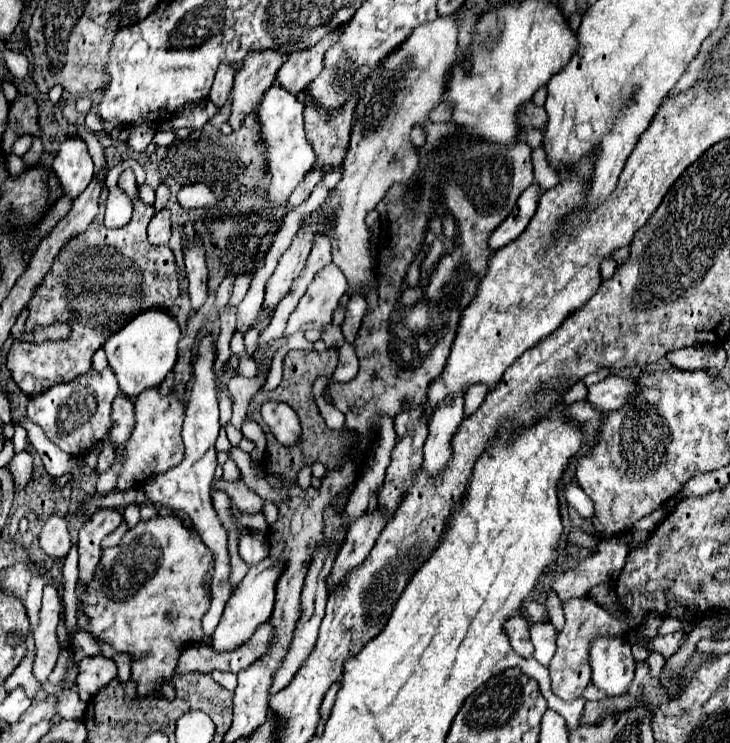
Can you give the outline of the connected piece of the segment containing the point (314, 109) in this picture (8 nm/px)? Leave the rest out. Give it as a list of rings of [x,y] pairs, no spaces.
[[[303,92],[297,96],[299,102],[305,104],[305,136],[315,148],[317,164],[315,166],[331,166],[337,168],[343,164],[347,154],[349,134],[351,134],[351,116],[359,94],[351,98],[341,110],[327,116],[317,104],[313,104]]]

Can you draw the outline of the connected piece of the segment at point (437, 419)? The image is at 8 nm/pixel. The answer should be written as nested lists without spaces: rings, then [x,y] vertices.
[[[467,388],[455,392],[453,396],[447,396],[429,418],[429,438],[425,442],[425,462],[423,468],[437,476],[445,466],[447,460],[451,460],[451,436],[457,432],[459,422],[465,418],[465,396]]]

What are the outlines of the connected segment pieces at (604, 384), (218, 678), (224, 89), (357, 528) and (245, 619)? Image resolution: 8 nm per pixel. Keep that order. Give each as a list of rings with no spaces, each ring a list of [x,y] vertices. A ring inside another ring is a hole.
[[[607,376],[605,380],[589,386],[585,400],[599,412],[611,412],[619,408],[627,400],[627,396],[635,392],[635,388],[637,384],[631,376]]]
[[[214,670],[211,673],[212,678],[220,686],[228,691],[233,692],[237,686],[237,676],[229,672],[221,672],[219,670]]]
[[[219,66],[219,72],[215,76],[213,88],[209,92],[209,100],[221,108],[227,102],[227,96],[231,92],[231,80],[235,78],[235,68],[227,68],[227,66]]]
[[[377,506],[373,512],[365,512],[363,516],[359,516],[355,522],[351,522],[347,538],[339,550],[339,556],[335,560],[333,572],[327,578],[329,590],[355,566],[359,566],[365,558],[367,552],[371,552],[379,532],[385,528],[387,524],[387,516],[383,514],[383,510]]]
[[[265,558],[261,560],[257,566],[251,566],[247,576],[241,580],[241,584],[237,586],[237,590],[233,592],[233,596],[227,600],[221,622],[217,626],[217,630],[213,632],[213,642],[211,648],[219,650],[219,652],[229,652],[239,648],[239,644],[243,644],[245,640],[249,640],[249,636],[255,632],[255,628],[263,622],[269,620],[271,612],[273,612],[273,600],[275,600],[275,584],[279,580],[279,576],[283,574],[283,562],[275,562],[273,558]]]

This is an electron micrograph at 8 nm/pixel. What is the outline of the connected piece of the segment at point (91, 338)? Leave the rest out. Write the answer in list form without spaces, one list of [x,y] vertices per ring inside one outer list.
[[[131,170],[121,174],[121,186],[131,196],[135,208],[127,228],[107,230],[103,226],[103,206],[107,200],[107,190],[103,188],[99,198],[99,216],[95,216],[85,234],[75,236],[61,248],[51,270],[45,274],[27,304],[31,326],[51,326],[55,322],[65,322],[71,326],[71,336],[61,342],[45,342],[35,346],[33,343],[13,341],[7,354],[7,368],[15,384],[29,398],[49,390],[53,384],[71,382],[89,372],[93,354],[107,342],[109,336],[125,326],[99,324],[99,306],[105,306],[109,314],[115,314],[127,322],[151,308],[165,308],[169,312],[179,296],[177,266],[171,248],[153,246],[147,240],[147,224],[155,214],[153,206],[143,204],[139,198],[135,174]]]

